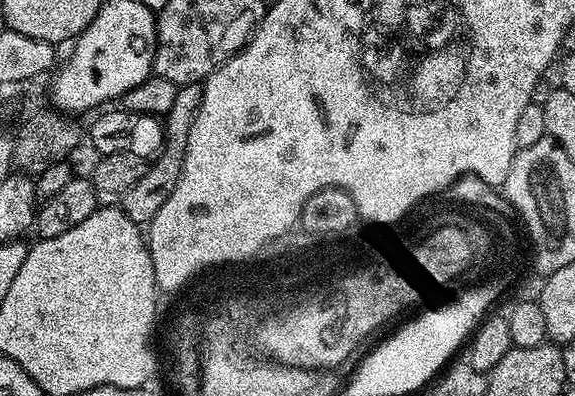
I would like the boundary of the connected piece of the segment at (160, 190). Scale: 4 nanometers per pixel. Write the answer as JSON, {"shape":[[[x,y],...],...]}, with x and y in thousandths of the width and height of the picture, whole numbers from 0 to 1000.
{"shape":[[[351,215],[311,220],[308,253],[301,253],[301,273],[294,273],[294,283],[287,293],[285,308],[290,311],[283,318],[283,338],[290,351],[283,359],[283,381],[271,394],[270,412],[264,407],[257,417],[245,455],[238,455],[238,465],[231,465],[231,475],[224,475],[224,485],[217,485],[210,513],[214,540],[224,545],[224,556],[231,556],[237,566],[261,566],[266,545],[273,545],[275,530],[280,528],[280,515],[287,515],[287,505],[294,505],[301,475],[308,475],[308,455],[315,444],[315,424],[325,381],[329,323],[336,323],[336,303],[343,293],[351,250]]]}

